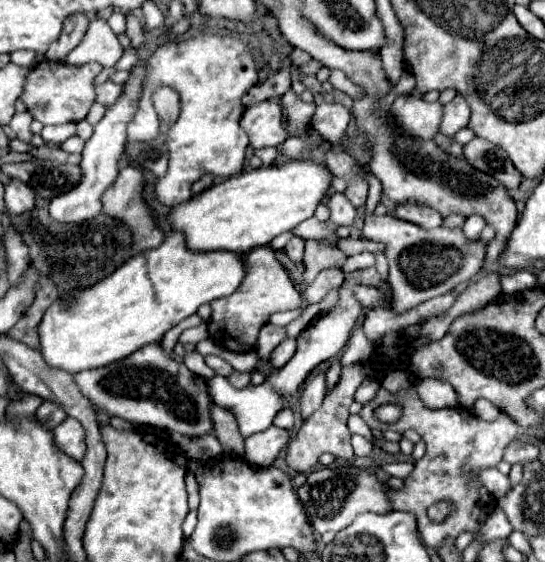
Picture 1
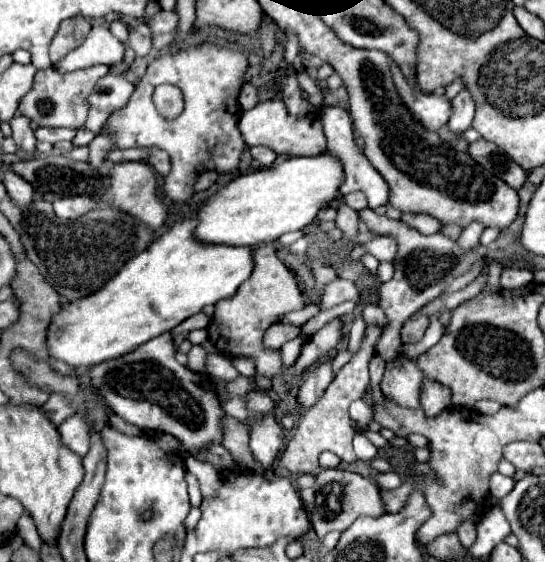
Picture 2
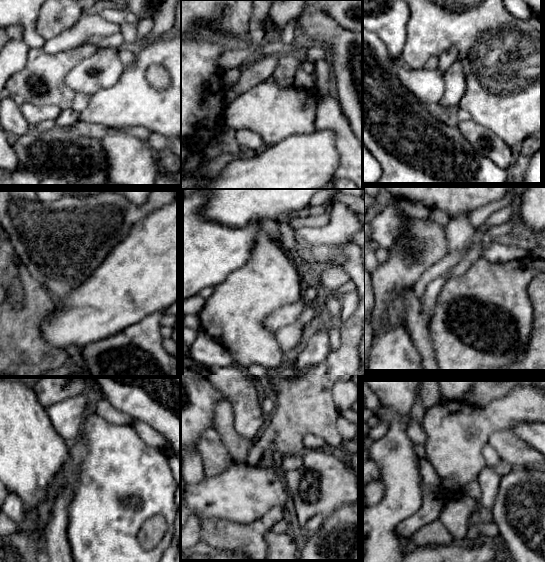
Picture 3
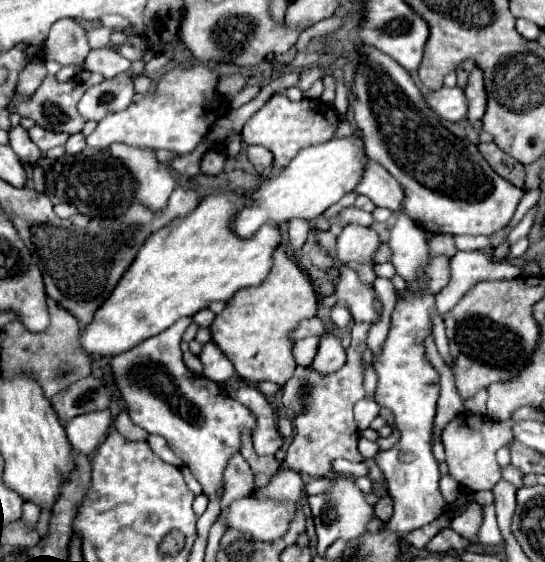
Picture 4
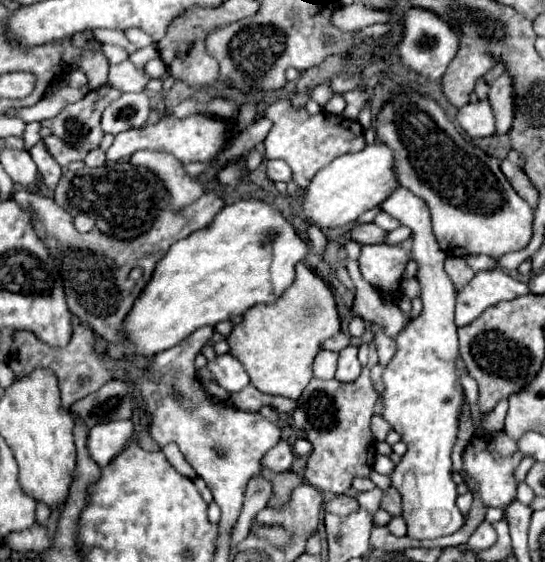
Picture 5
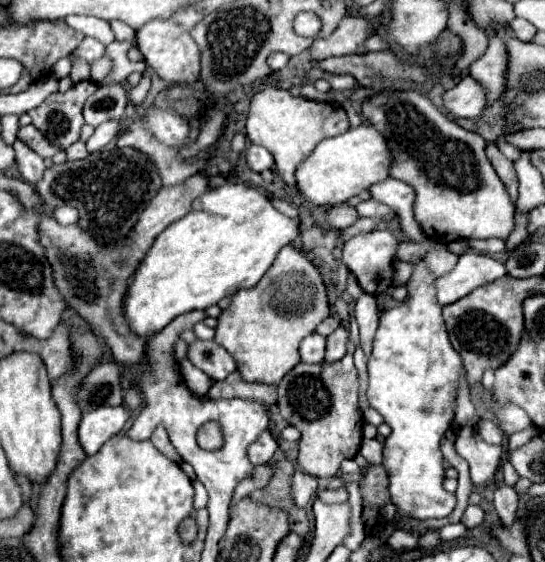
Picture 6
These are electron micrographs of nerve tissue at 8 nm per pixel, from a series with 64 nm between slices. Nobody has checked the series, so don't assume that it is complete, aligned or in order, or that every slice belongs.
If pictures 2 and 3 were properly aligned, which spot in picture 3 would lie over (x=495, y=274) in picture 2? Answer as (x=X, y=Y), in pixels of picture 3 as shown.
(x=486, y=253)

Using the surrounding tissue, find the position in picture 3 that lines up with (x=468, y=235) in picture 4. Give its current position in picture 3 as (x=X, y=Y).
(x=459, y=214)

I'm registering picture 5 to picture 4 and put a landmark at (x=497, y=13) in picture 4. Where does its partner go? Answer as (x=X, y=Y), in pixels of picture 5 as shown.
(x=518, y=32)

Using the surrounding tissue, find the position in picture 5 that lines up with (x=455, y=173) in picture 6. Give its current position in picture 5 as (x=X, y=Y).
(x=474, y=191)

